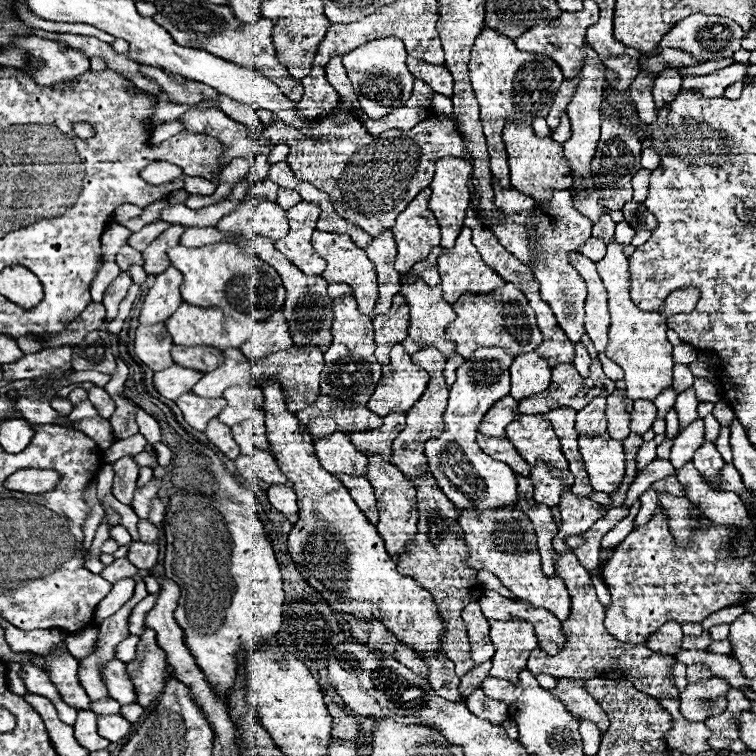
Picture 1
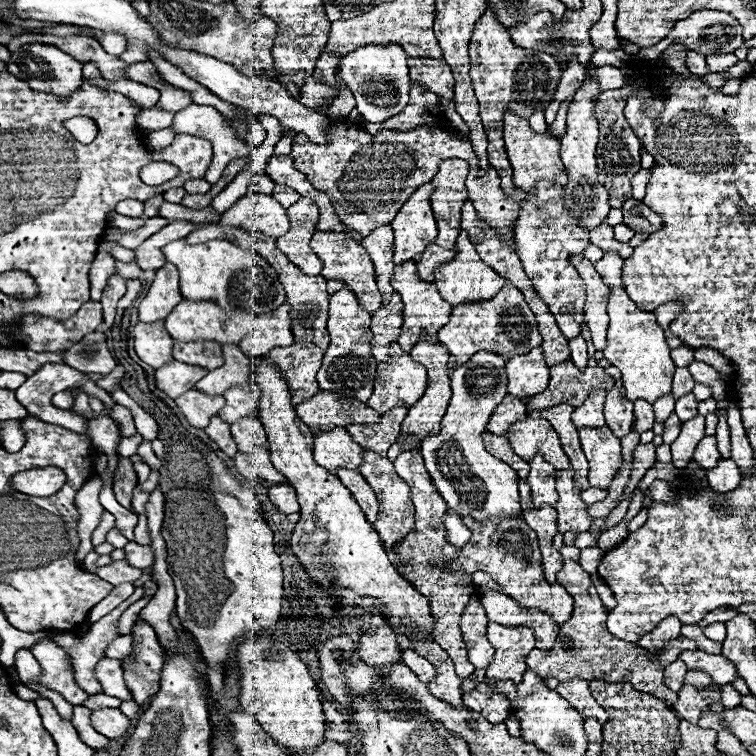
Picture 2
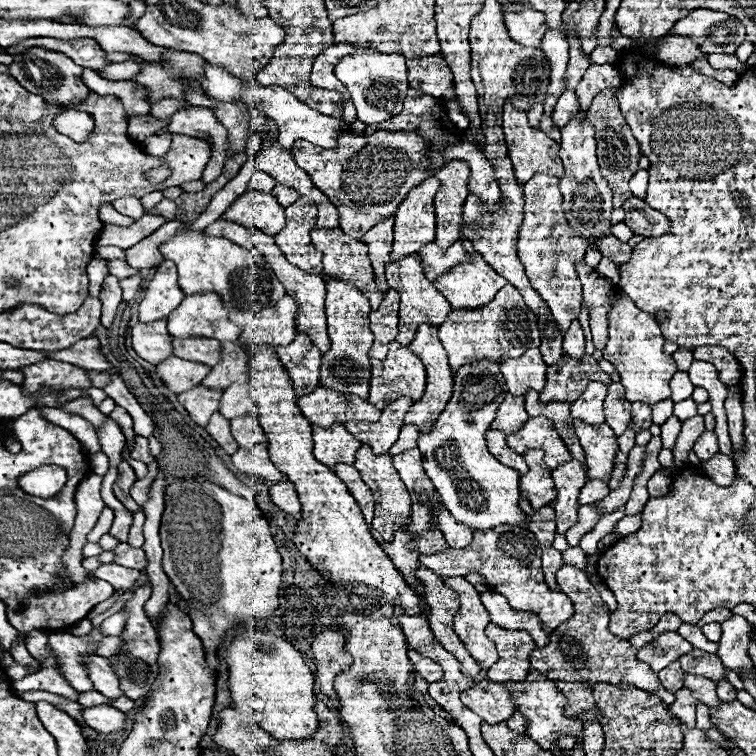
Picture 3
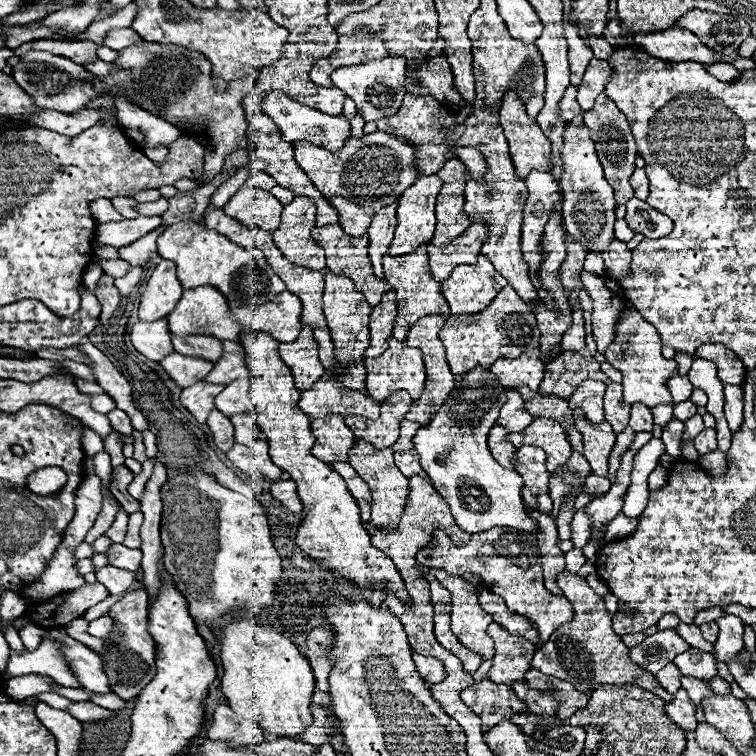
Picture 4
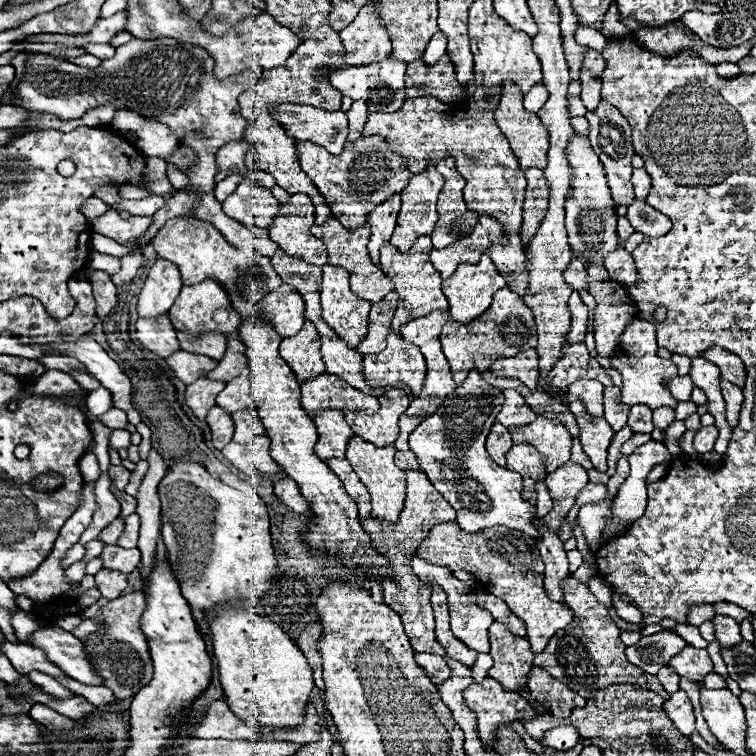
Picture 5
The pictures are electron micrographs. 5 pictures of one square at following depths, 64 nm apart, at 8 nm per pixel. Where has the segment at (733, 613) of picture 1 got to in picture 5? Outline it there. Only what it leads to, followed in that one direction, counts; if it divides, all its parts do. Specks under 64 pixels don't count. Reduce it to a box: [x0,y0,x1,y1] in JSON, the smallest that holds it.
[690,606,716,626]

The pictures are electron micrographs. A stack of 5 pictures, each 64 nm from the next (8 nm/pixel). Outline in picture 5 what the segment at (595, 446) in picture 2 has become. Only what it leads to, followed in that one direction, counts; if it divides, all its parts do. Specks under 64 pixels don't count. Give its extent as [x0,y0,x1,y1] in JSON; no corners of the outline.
[570,402,616,472]

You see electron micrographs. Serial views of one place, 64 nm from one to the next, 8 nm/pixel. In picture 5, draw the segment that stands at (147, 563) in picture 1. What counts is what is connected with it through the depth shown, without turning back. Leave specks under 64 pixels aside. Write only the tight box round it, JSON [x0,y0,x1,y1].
[102,544,140,574]

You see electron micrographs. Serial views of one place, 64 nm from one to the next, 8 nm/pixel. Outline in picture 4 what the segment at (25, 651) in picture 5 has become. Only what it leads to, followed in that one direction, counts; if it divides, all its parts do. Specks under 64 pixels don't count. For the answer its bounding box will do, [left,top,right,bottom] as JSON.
[6,640,84,688]

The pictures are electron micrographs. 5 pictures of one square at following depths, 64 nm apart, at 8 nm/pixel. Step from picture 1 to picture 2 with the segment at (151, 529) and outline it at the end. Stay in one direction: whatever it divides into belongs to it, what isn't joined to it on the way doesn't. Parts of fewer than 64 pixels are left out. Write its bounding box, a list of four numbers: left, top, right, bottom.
[134,514,152,544]

